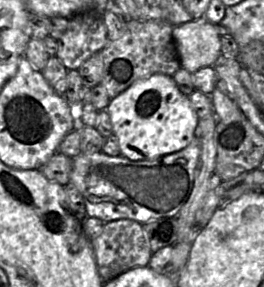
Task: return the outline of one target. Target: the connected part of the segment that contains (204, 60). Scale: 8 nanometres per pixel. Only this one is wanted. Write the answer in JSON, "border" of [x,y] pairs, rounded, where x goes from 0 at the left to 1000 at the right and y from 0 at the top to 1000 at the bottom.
{"border":[[[777,66],[731,70],[659,91],[652,129],[686,233],[723,258],[769,233],[803,233],[837,192],[837,125],[818,84]]]}

